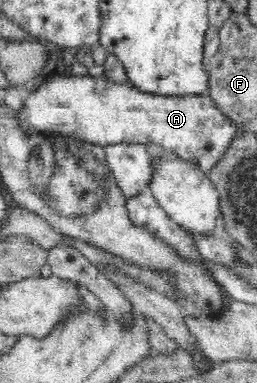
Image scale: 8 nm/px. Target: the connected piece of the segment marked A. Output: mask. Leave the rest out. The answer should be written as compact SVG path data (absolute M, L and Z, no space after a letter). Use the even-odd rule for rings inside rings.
M56 76L36 90L26 92L24 106L18 111L19 123L27 133L68 136L92 145L152 145L166 153L193 162L209 173L231 142L241 133L238 125L225 115L211 96L203 93L161 95L147 93L131 84L119 84L101 77Z

